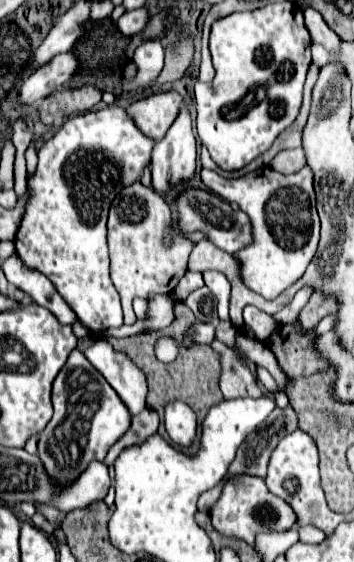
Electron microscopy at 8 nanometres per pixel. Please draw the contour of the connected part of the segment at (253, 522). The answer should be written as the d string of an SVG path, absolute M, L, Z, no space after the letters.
M236 476L228 482L234 482L234 488L228 490L230 498L224 500L224 496L220 496L220 500L214 504L214 508L210 512L210 514L214 514L214 516L210 516L210 518L214 518L214 528L222 536L238 538L250 546L256 546L256 534L284 532L284 530L296 528L296 514L292 514L292 506L288 506L288 502L284 502L282 498L276 498L272 492L268 492L262 478Z

